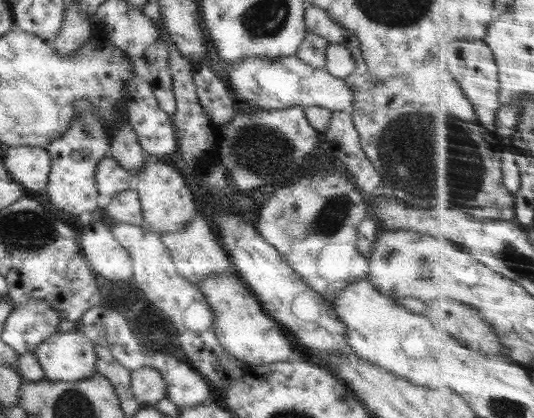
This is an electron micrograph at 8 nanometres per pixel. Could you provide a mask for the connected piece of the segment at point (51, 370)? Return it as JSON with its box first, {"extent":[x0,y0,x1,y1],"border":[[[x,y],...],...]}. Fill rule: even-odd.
{"extent":[34,331,99,382],"border":[[[71,331],[42,341],[34,355],[46,379],[76,382],[96,374],[99,346],[88,337]]]}

